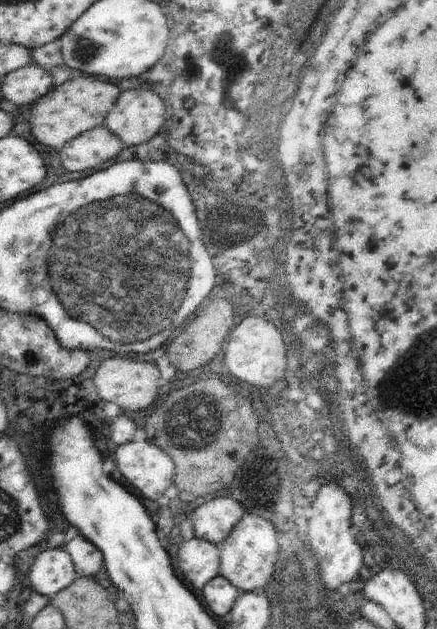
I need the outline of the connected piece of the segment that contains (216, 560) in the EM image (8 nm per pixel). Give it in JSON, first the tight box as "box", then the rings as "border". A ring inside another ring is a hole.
{"box":[173,538,220,593],"border":[[[194,538],[183,542],[173,553],[179,565],[179,569],[176,569],[178,576],[198,593],[219,575],[220,553],[218,545],[203,539]]]}

